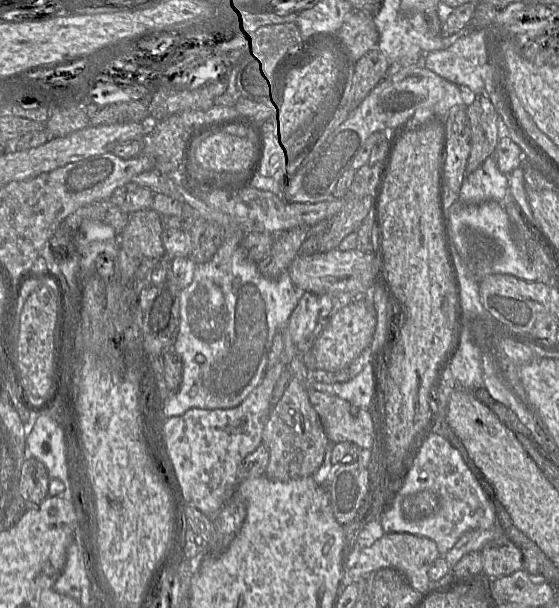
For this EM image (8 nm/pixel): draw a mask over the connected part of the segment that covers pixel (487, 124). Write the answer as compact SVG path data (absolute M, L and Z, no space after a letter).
M476 94L473 103L466 107L466 114L470 124L471 148L465 176L478 169L493 154L498 143L497 113L486 95Z

